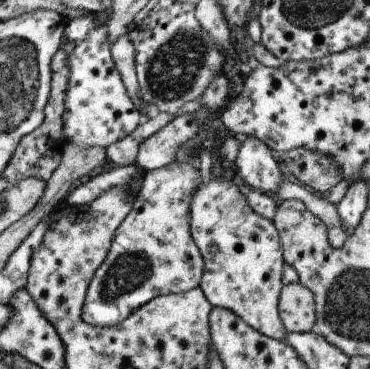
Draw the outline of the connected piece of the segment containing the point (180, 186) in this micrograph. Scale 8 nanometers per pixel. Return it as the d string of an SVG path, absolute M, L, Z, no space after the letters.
M174 161L165 167L146 172L141 181L139 195L135 197L128 216L117 227L106 259L91 280L81 310L81 319L94 327L113 330L135 310L156 296L182 294L199 288L204 274L203 257L194 243L190 226L190 203L201 185L198 169L191 164Z

